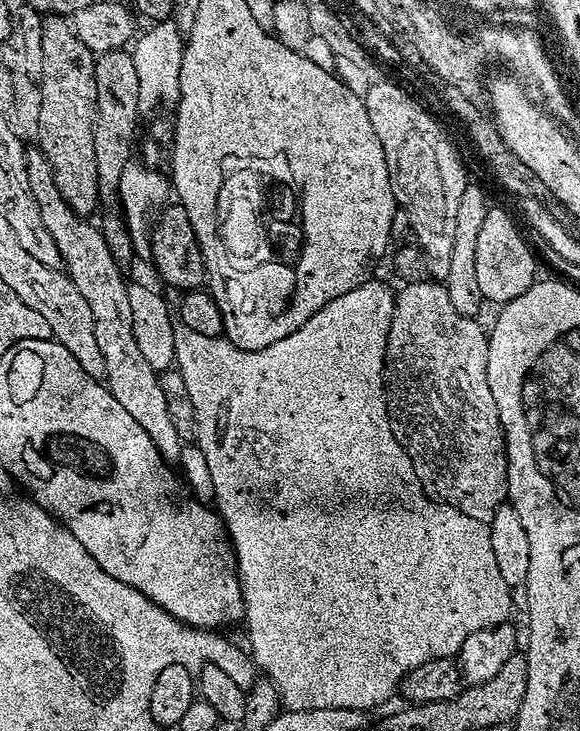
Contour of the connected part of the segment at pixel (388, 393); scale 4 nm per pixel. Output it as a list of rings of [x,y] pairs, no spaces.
[[[408,282],[401,292],[395,293],[392,301],[392,318],[388,337],[384,346],[384,366],[382,369],[382,399],[388,426],[402,450],[410,458],[416,481],[421,488],[441,504],[449,504],[454,510],[462,510],[462,514],[470,514],[470,518],[487,521],[497,508],[505,503],[508,494],[508,468],[504,455],[504,429],[500,426],[498,408],[494,402],[494,394],[490,394],[490,382],[486,378],[486,362],[488,361],[488,332],[479,324],[479,319],[464,316],[450,302],[450,294],[443,283],[424,284],[425,282]]]

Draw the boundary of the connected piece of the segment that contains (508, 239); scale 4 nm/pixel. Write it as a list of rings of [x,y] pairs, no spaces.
[[[489,207],[482,230],[478,230],[478,246],[474,250],[474,278],[481,297],[485,301],[493,300],[496,306],[503,306],[518,298],[518,294],[528,289],[537,276],[536,260],[527,242],[520,237],[515,222],[502,209]]]

